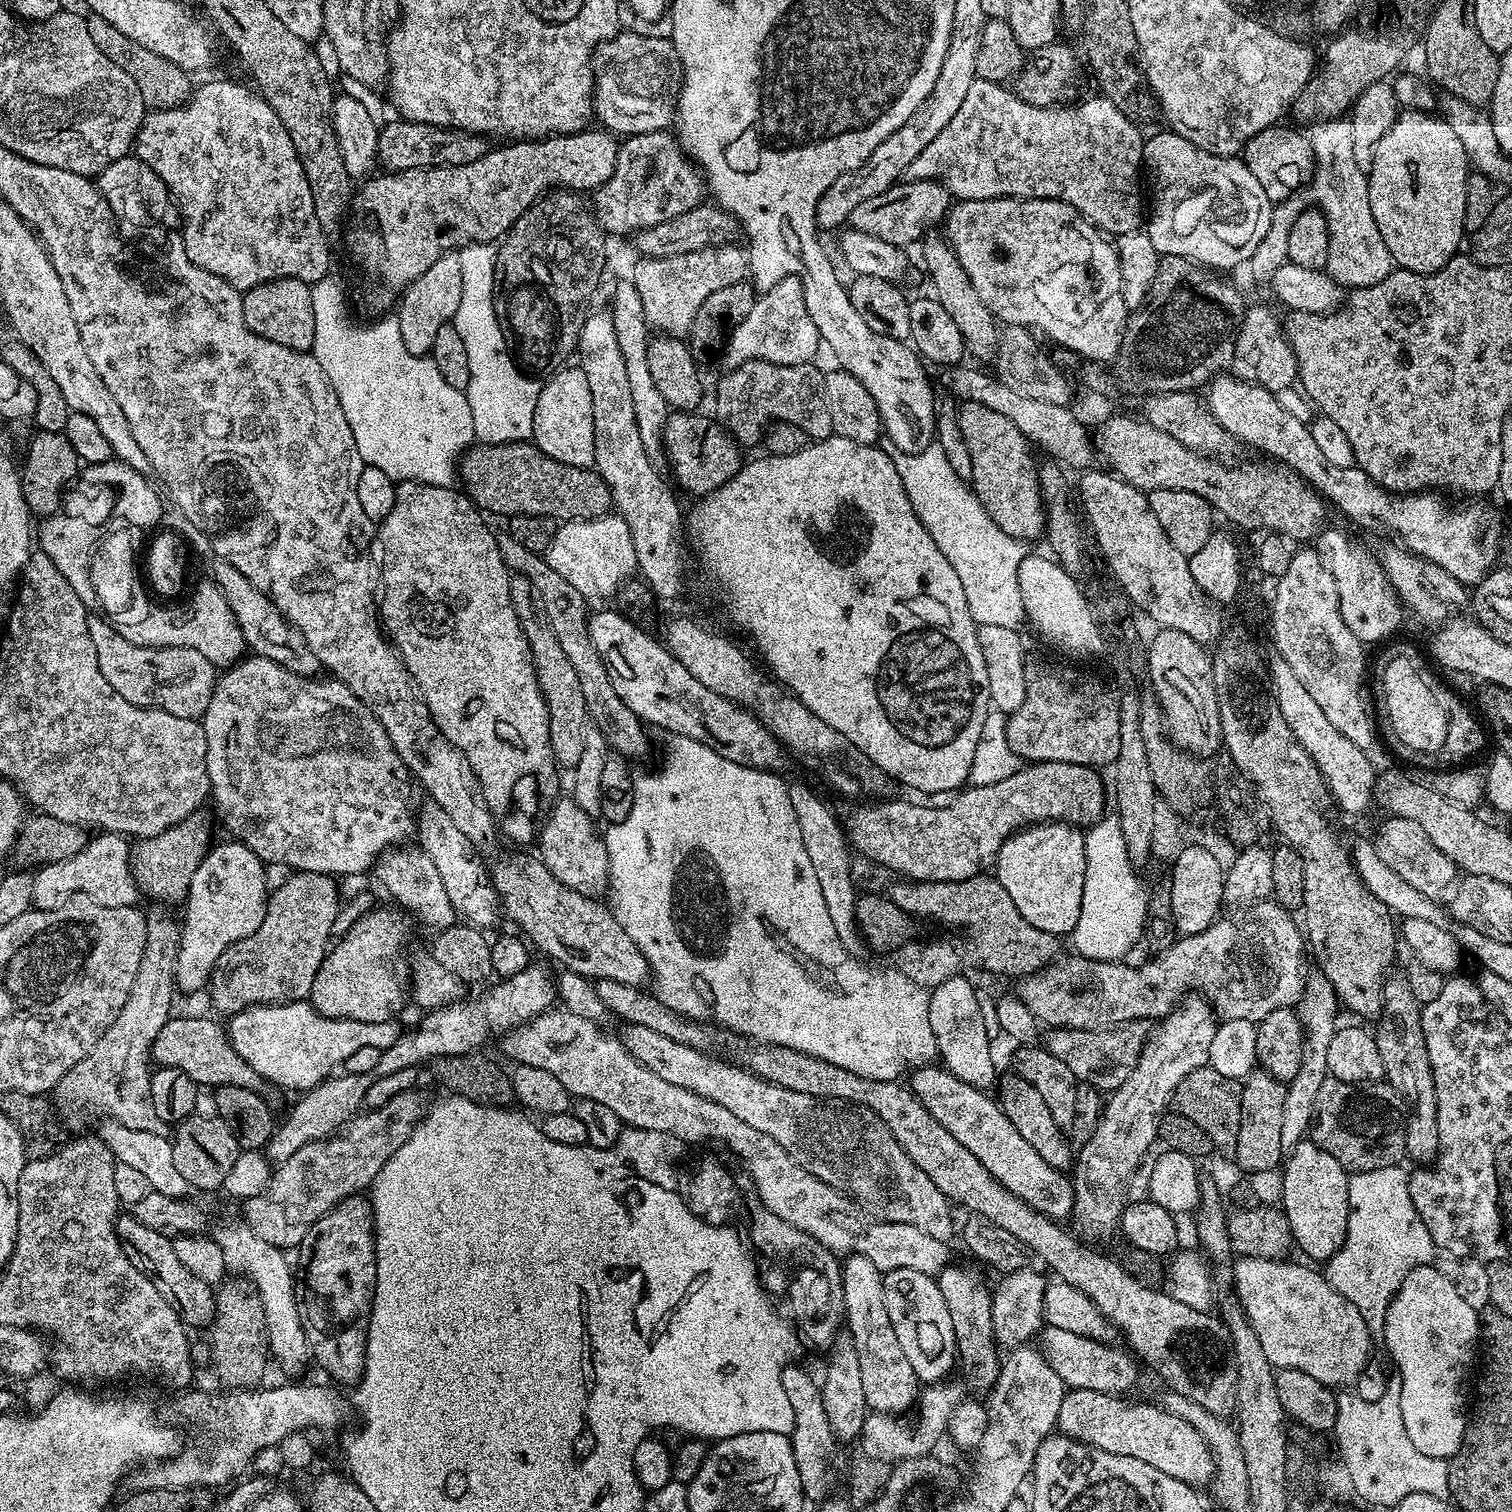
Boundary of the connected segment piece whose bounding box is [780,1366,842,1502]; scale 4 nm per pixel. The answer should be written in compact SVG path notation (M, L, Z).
M785 1367L780 1376L782 1390L786 1390L786 1398L790 1398L790 1406L794 1410L796 1423L790 1433L794 1462L798 1466L798 1478L802 1482L802 1490L809 1501L823 1502L833 1495L836 1488L836 1479L841 1479L839 1442L831 1429L831 1424L826 1416L822 1402L821 1385L804 1368Z

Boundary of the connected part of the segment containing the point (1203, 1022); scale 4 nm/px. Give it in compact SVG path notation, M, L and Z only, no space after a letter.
M1192 994L1181 999L1180 1003L1172 1009L1172 1013L1163 1017L1151 1029L1148 1041L1144 1043L1144 1049L1136 1063L1136 1069L1130 1074L1130 1078L1126 1078L1122 1086L1111 1089L1109 1096L1112 1097L1103 1105L1096 1133L1093 1134L1092 1140L1085 1142L1081 1152L1079 1149L1078 1159L1074 1164L1076 1176L1074 1175L1072 1216L1075 1220L1077 1219L1075 1231L1081 1237L1093 1236L1098 1240L1102 1236L1101 1232L1110 1229L1113 1231L1115 1226L1119 1225L1120 1215L1124 1212L1125 1203L1129 1199L1128 1183L1131 1182L1132 1175L1139 1170L1140 1163L1143 1162L1144 1155L1148 1152L1148 1147L1158 1140L1160 1121L1166 1109L1171 1105L1174 1090L1178 1090L1178 1082L1182 1082L1186 1074L1208 1064L1210 1042L1214 1042L1217 1027L1218 1017L1211 1003L1203 995Z

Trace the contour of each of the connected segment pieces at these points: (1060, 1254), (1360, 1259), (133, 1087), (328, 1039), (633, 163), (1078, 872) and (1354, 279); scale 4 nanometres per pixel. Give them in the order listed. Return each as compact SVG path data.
M597 979L594 987L605 1009L611 1015L613 1012L620 1022L646 1026L649 1030L655 1030L657 1034L663 1034L665 1038L670 1038L674 1042L682 1042L682 1046L690 1046L699 1052L724 1054L724 1051L728 1051L727 1055L737 1065L747 1066L756 1076L768 1080L771 1084L782 1086L786 1090L798 1090L798 1094L814 1094L835 1100L848 1100L852 1104L860 1104L862 1107L876 1112L878 1118L882 1118L882 1122L886 1122L890 1134L894 1134L898 1146L902 1146L902 1150L906 1150L908 1157L919 1168L926 1170L926 1174L934 1182L934 1186L938 1186L938 1190L942 1190L945 1198L953 1205L961 1204L962 1207L969 1208L967 1210L969 1213L990 1218L990 1222L1002 1226L1002 1230L1010 1230L1010 1234L1014 1234L1014 1238L1023 1242L1025 1249L1032 1251L1033 1248L1057 1272L1055 1275L1059 1279L1069 1281L1075 1288L1085 1292L1094 1302L1094 1306L1098 1306L1100 1313L1108 1319L1108 1323L1119 1331L1120 1328L1124 1331L1125 1338L1132 1343L1131 1351L1141 1361L1144 1359L1150 1367L1156 1368L1157 1374L1168 1383L1167 1387L1171 1391L1198 1402L1216 1416L1227 1417L1229 1414L1235 1413L1236 1359L1234 1358L1230 1330L1225 1326L1223 1319L1219 1315L1211 1316L1211 1311L1186 1306L1186 1302L1178 1302L1174 1297L1168 1295L1167 1291L1160 1289L1159 1292L1158 1289L1143 1284L1138 1277L1131 1276L1118 1261L1111 1260L1110 1257L1103 1256L1100 1252L1091 1252L1090 1249L1083 1248L1079 1244L1081 1241L1071 1231L1068 1233L1064 1226L1061 1226L1052 1217L1045 1216L1043 1212L1037 1212L1026 1201L1018 1199L1012 1192L1007 1192L988 1173L986 1166L982 1166L982 1162L978 1162L978 1158L974 1158L974 1154L970 1154L970 1150L966 1150L966 1146L962 1146L962 1142L958 1142L958 1138L954 1138L954 1134L950 1134L950 1130L946 1130L946 1126L942 1126L942 1122L933 1118L909 1087L904 1085L903 1088L896 1080L867 1080L850 1070L842 1070L842 1066L834 1066L822 1058L814 1058L808 1054L790 1050L781 1044L749 1043L745 1037L738 1036L735 1032L729 1032L719 1024L709 1024L703 1020L689 1020L687 1016L670 1010L670 1006L663 1004L655 994L643 987L635 988L626 986L622 982L602 979Z
M1403 1167L1383 1168L1382 1170L1370 1170L1369 1172L1354 1172L1348 1177L1348 1221L1346 1222L1346 1236L1342 1246L1323 1265L1322 1275L1328 1279L1330 1286L1338 1290L1340 1294L1362 1314L1368 1327L1373 1330L1380 1330L1384 1327L1386 1310L1406 1274L1423 1264L1432 1264L1432 1255L1438 1249L1430 1238L1430 1230L1422 1222L1418 1210L1414 1210L1414 1202L1410 1198L1410 1186L1408 1185L1409 1173L1403 1172Z
M156 906L146 915L146 950L142 950L142 962L138 962L138 974L134 974L134 986L130 986L130 998L111 1026L98 1038L94 1050L78 1066L74 1066L57 1082L54 1104L59 1115L80 1116L87 1108L97 1108L105 1117L117 1120L130 1130L146 1130L146 1134L168 1136L170 1125L154 1114L154 1102L150 1099L150 1078L153 1069L148 1068L152 1054L152 1042L158 1030L166 1026L173 1015L172 992L176 975L176 959L180 949L182 924L171 916L169 909Z
M296 1000L293 1004L255 1004L253 1008L243 1008L227 1021L228 1041L238 1050L242 1062L256 1071L261 1081L277 1084L280 1088L293 1088L296 1094L303 1094L316 1084L328 1079L343 1065L350 1054L362 1050L365 1046L374 1046L381 1050L390 1047L402 1033L396 1020L386 1022L354 1022L346 1018L326 1018L314 1010L311 1003Z
M671 131L647 132L627 137L620 144L618 162L614 162L614 174L590 196L597 222L604 231L613 236L627 232L639 234L686 214L691 208L701 207L700 200L706 196L703 172L688 159Z
M1059 822L1033 824L1030 828L1021 828L1013 832L1010 839L998 850L994 875L1002 882L1006 894L1018 906L1018 914L1030 922L1030 926L1038 926L1038 930L1046 930L1057 938L1067 937L1078 926L1078 914L1082 914L1082 886L1086 886L1086 846L1084 832L1079 827Z
M1337 118L1335 120L1321 120L1311 125L1312 132L1307 133L1308 143L1312 145L1312 152L1316 156L1316 171L1312 177L1312 183L1295 192L1290 198L1279 201L1273 207L1270 218L1270 230L1266 230L1262 242L1258 242L1258 249L1248 261L1248 267L1254 274L1270 274L1276 265L1276 258L1285 257L1286 238L1289 237L1289 230L1298 219L1302 210L1315 207L1325 214L1336 212L1334 216L1334 252L1344 263L1344 273L1338 276L1339 283L1345 289L1369 288L1380 280L1384 280L1393 270L1392 255L1386 250L1386 242L1382 242L1382 234L1378 234L1378 222L1374 222L1374 213L1370 211L1370 190L1368 189L1368 174L1363 172L1354 159L1354 141L1350 131L1350 119Z

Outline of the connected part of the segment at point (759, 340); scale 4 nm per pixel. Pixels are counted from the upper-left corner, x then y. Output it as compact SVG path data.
M787 276L778 286L757 295L754 310L742 318L742 322L728 339L724 356L724 368L731 370L747 360L764 360L770 364L807 364L815 361L816 351L822 348L818 326L810 318L804 301L804 287L798 276Z

